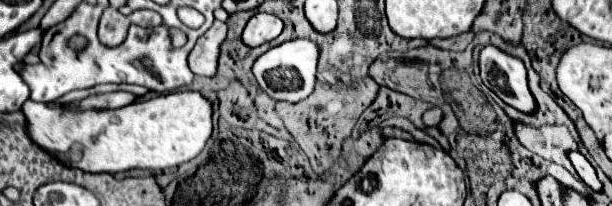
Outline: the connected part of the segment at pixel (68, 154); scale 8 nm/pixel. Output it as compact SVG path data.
M182 90L160 94L146 102L134 102L130 106L118 110L100 110L100 112L68 112L58 104L42 104L34 100L26 100L22 112L28 120L28 134L36 144L44 150L50 150L60 162L72 168L80 168L84 172L122 172L130 168L150 168L150 170L166 170L180 166L192 158L196 158L206 142L212 138L212 102L204 98L200 92Z

